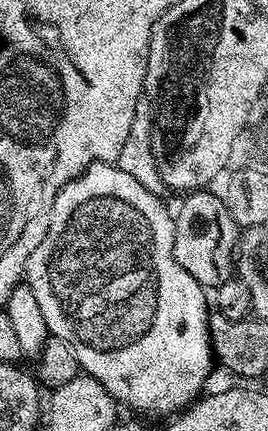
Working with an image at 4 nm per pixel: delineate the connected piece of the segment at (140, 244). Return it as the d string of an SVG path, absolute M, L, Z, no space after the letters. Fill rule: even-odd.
M92 163L76 179L63 187L54 197L54 205L50 213L50 225L46 229L46 237L38 244L38 249L30 253L26 282L30 289L34 289L34 297L38 297L38 306L42 309L42 317L46 317L49 332L62 341L70 341L74 345L74 353L78 353L78 361L83 374L94 377L106 390L112 394L117 404L133 407L136 411L153 411L156 415L179 413L185 407L196 402L198 396L205 390L204 382L214 368L212 353L212 338L208 332L210 318L210 299L206 296L206 288L174 257L174 225L176 220L171 210L164 208L165 200L146 189L138 181L124 173L122 169L112 163Z

